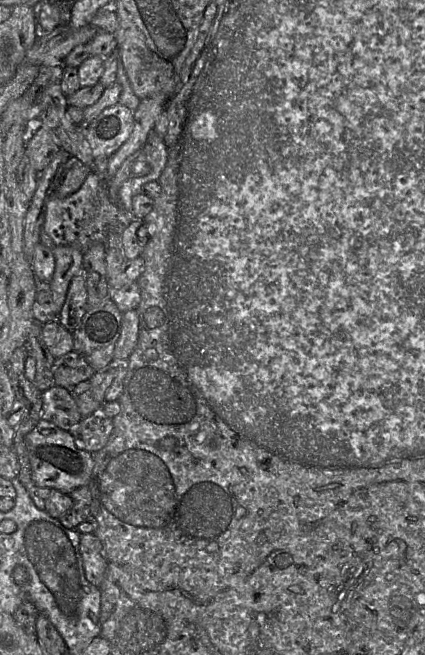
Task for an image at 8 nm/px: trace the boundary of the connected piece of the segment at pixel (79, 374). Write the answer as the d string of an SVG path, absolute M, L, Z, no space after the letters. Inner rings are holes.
M72 351L56 359L54 364L54 381L56 386L69 390L79 383L90 380L96 373L85 357L77 351Z

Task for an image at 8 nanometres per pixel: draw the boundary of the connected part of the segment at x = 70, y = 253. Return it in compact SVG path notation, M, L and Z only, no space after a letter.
M58 245L53 248L53 253L56 267L50 284L53 290L53 301L62 310L73 278L84 271L84 252L76 246Z

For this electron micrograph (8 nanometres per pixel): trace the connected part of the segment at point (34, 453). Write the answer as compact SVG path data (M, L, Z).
M43 419L25 435L24 440L28 451L32 480L37 486L70 494L79 487L90 484L94 469L93 454L79 448L71 432Z

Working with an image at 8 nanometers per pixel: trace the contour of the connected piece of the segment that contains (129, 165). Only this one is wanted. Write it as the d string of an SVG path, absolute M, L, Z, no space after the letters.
M152 131L144 146L126 158L113 178L106 180L107 194L110 200L119 207L118 221L119 226L123 226L123 230L131 221L140 219L133 215L132 198L143 193L145 184L159 179L168 160L168 149L164 140Z

